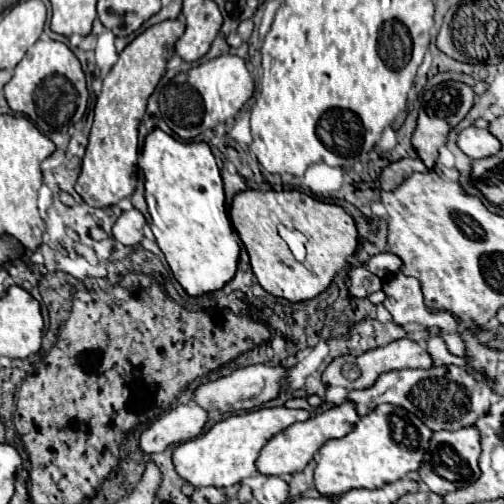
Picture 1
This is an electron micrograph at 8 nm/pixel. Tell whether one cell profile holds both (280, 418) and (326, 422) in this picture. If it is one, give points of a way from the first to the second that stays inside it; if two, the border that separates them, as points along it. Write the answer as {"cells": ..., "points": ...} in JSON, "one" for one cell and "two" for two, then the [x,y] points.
{"cells":"two","points":[[257,468],[256,460],[258,460],[260,452],[267,444],[267,441],[270,441],[277,433],[284,431],[295,423],[312,419],[334,407]]}

